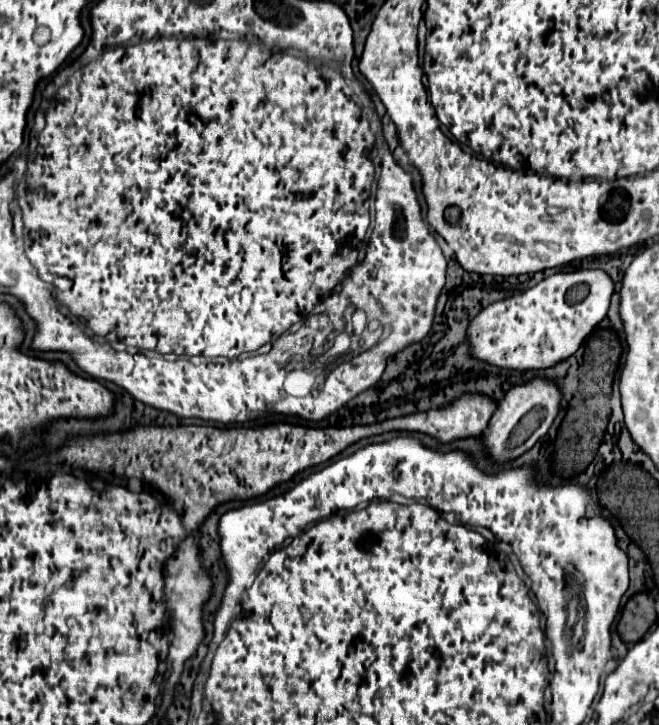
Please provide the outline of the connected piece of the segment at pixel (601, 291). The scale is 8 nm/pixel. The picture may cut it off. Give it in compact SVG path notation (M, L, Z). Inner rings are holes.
M604 270L558 272L544 278L522 294L482 308L482 312L470 320L466 330L470 356L480 362L518 372L552 368L570 358L582 346L584 338L602 322L608 312L612 292L614 284ZM580 284L588 288L584 298L576 296L576 286Z

